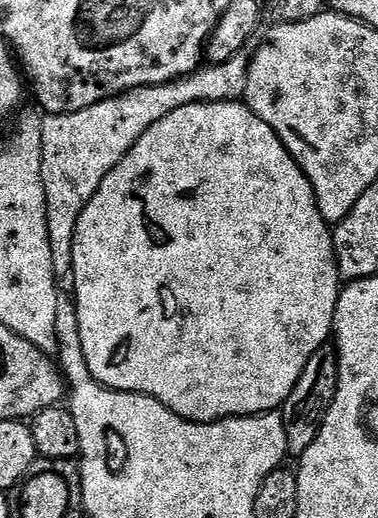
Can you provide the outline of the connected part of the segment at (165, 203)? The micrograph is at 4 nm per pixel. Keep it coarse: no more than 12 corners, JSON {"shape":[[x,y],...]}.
{"shape":[[240,100],[159,119],[79,215],[93,378],[280,410],[343,278]]}

